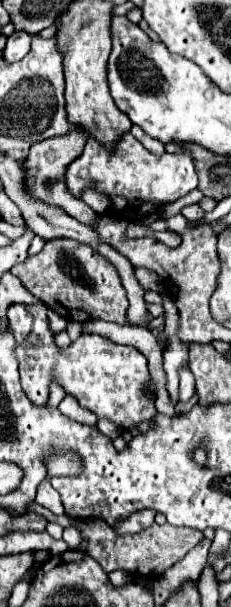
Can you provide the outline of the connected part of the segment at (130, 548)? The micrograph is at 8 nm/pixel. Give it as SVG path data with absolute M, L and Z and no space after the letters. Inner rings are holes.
M33 502L28 507L28 512L34 512L45 517L48 522L55 522L62 527L68 527L68 524L78 526L82 530L82 538L88 540L88 554L102 566L104 572L112 572L112 570L124 570L130 574L138 574L144 578L156 578L162 572L166 572L172 564L180 562L200 540L202 540L202 532L194 530L194 528L180 528L180 526L172 526L172 524L152 524L152 532L150 528L138 532L138 534L130 534L130 536L118 536L104 520L94 518L94 520L76 520L68 518L65 514L55 515L43 506Z

